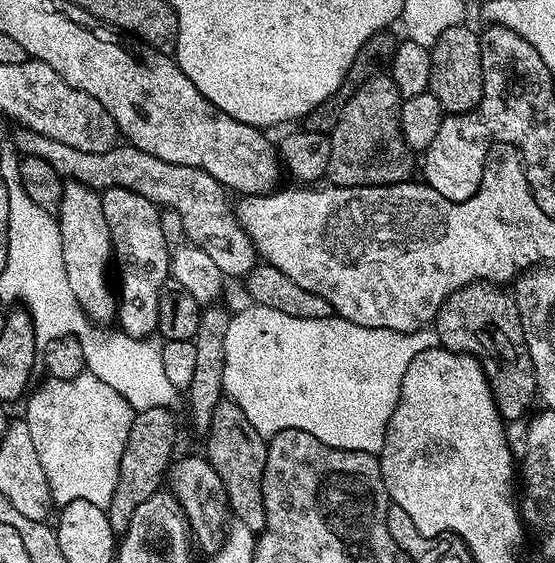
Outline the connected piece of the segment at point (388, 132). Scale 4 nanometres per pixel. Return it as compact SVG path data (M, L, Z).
M381 73L370 77L346 101L346 105L340 114L338 125L330 133L332 144L330 145L330 165L326 176L329 184L337 187L389 187L395 183L407 183L413 178L412 170L417 170L418 163L414 160L414 152L406 145L400 128L400 104L402 100L398 89L394 85L391 74Z

